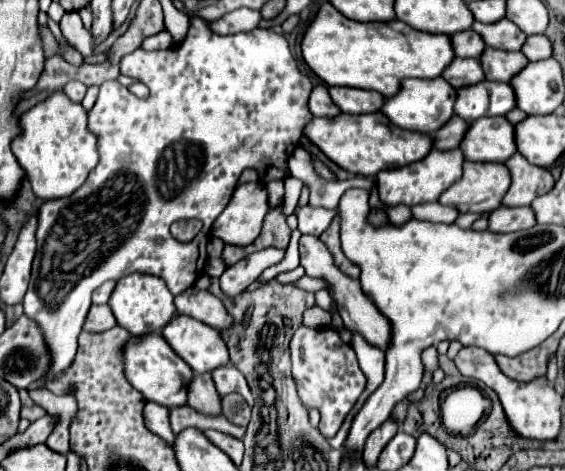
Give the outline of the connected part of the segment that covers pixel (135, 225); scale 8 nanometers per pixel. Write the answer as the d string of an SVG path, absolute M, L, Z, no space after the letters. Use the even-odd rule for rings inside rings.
M191 18L191 30L187 34L187 38L183 42L179 42L177 46L169 48L169 50L155 50L155 52L147 52L147 50L135 50L131 52L127 58L121 60L121 64L131 64L131 66L137 66L137 68L145 68L145 72L137 72L145 78L139 78L137 80L145 80L147 88L149 88L149 96L147 98L137 98L133 96L125 86L121 86L119 82L103 82L101 84L101 90L99 90L99 98L95 102L95 106L89 110L89 130L99 138L99 154L101 154L101 160L99 160L99 166L91 172L91 176L87 178L87 184L83 184L83 188L79 188L79 192L71 194L69 198L59 198L59 200L47 200L41 210L39 210L39 222L37 222L37 232L35 232L35 238L37 238L37 254L35 254L35 260L33 260L33 272L31 272L31 284L29 284L29 290L25 294L25 300L23 300L23 308L25 308L25 314L31 316L33 320L39 322L41 330L43 330L43 336L49 344L49 352L51 352L51 360L53 360L53 366L51 366L51 372L45 376L43 384L47 380L51 380L57 372L65 370L71 360L75 358L75 352L77 352L77 336L81 332L81 326L85 322L85 316L89 312L89 306L91 306L91 294L97 286L101 286L103 282L107 280L119 280L127 274L133 274L133 272L141 272L141 274L151 274L151 276L159 276L165 280L167 288L171 290L173 296L185 292L187 288L191 288L195 284L195 280L205 272L205 266L207 266L207 252L205 252L205 246L207 246L207 238L209 238L209 230L215 222L215 218L223 212L223 208L227 206L227 202L231 200L231 192L237 184L237 178L241 176L243 170L247 168L253 168L259 172L259 180L263 184L271 182L271 180L285 180L289 176L289 166L287 166L287 160L289 156L293 154L293 150L297 148L297 144L301 142L301 130L303 126L313 118L309 108L307 108L307 100L309 100L309 94L311 94L311 80L307 76L303 76L299 70L297 70L297 64L289 52L289 46L287 46L287 40L273 32L273 30L261 30L261 28L255 28L251 32L237 32L237 34L227 34L227 36L219 36L219 34L213 34L207 26L207 22L203 18ZM179 218L205 218L203 220L203 228L201 232L197 234L197 238L189 244L181 244L177 242L171 232L169 232L169 226L173 222L177 222Z

